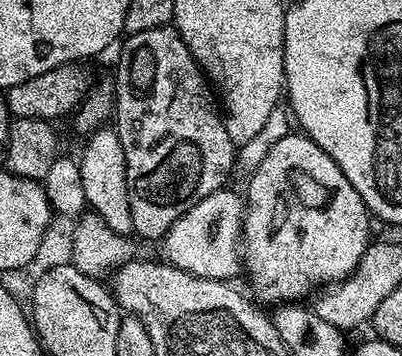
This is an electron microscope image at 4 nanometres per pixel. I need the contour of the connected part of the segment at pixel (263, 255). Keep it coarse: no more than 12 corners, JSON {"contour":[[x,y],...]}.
{"contour":[[301,132],[248,181],[240,257],[270,307],[343,281],[372,214]]}

